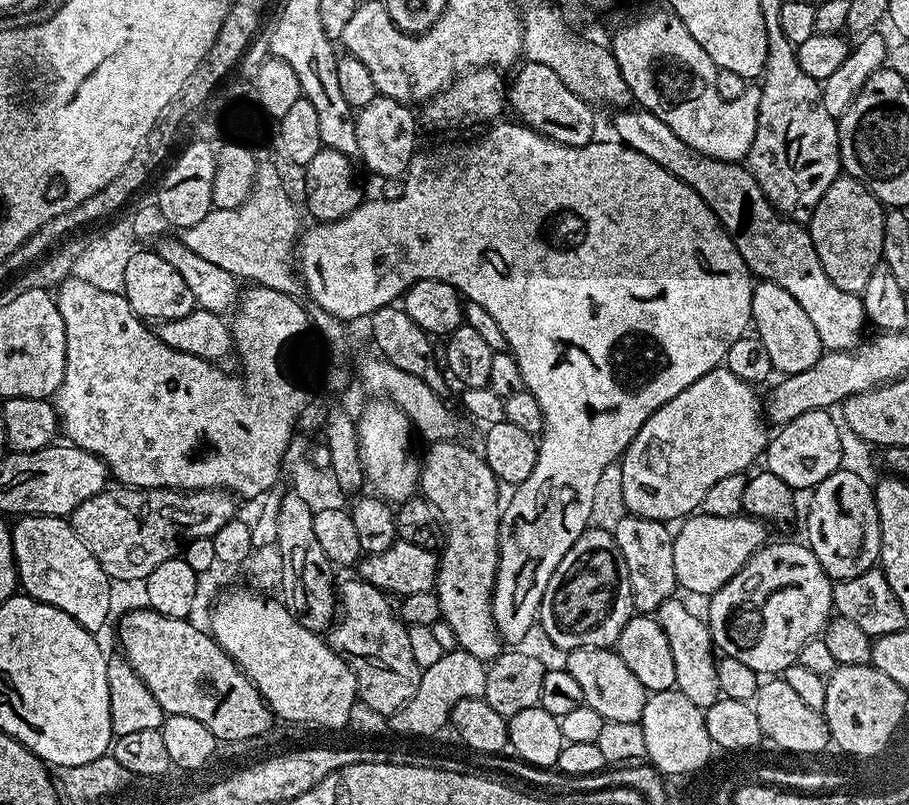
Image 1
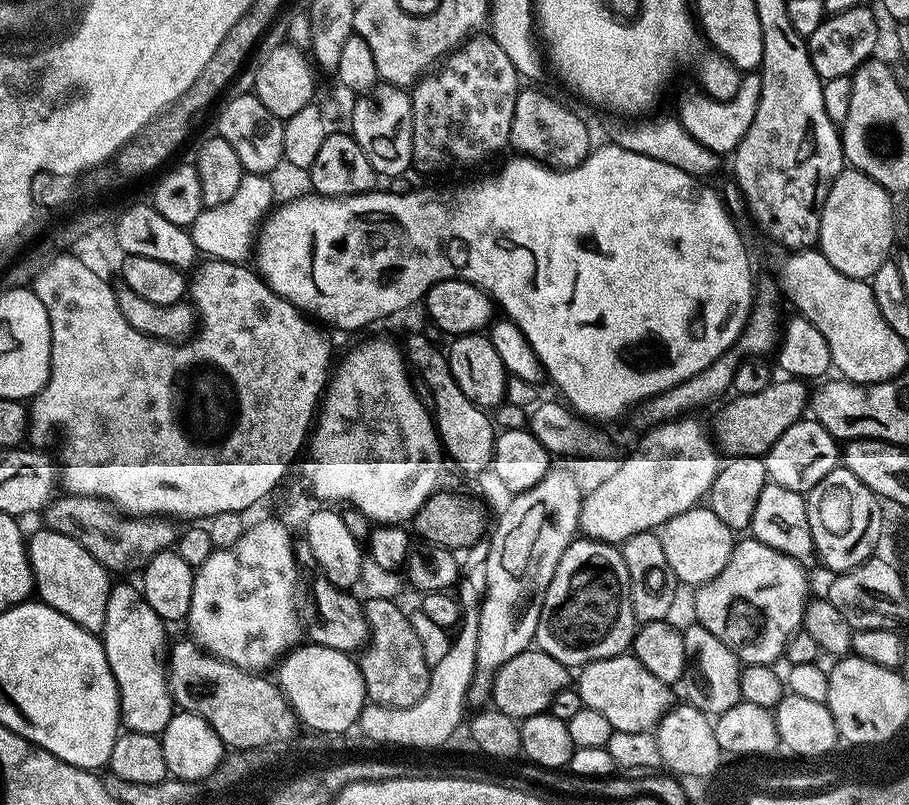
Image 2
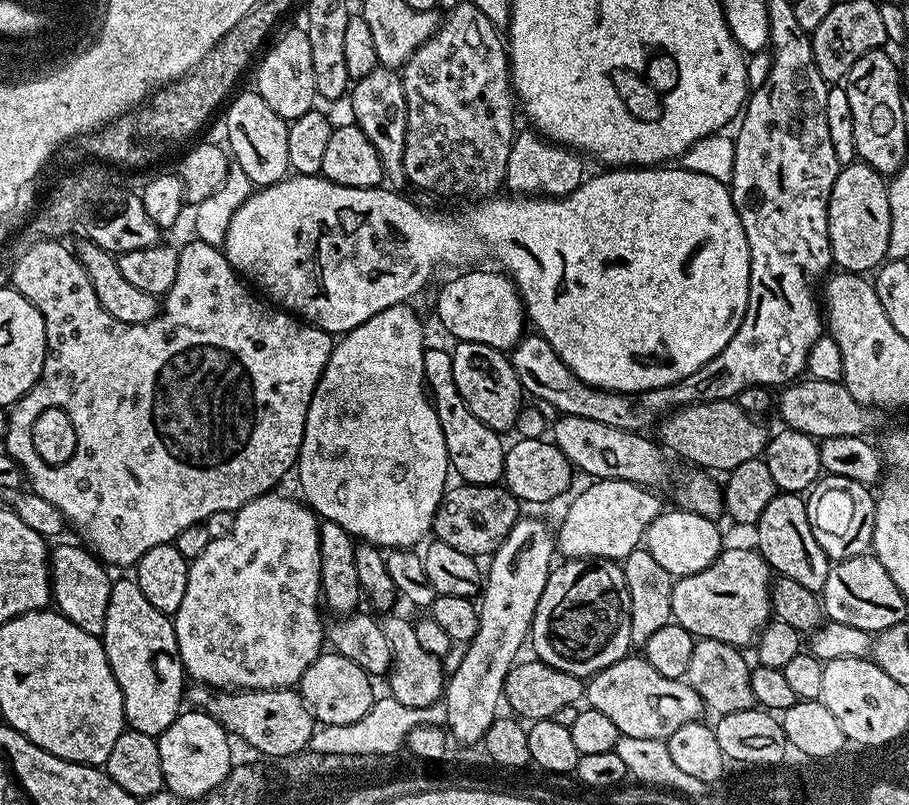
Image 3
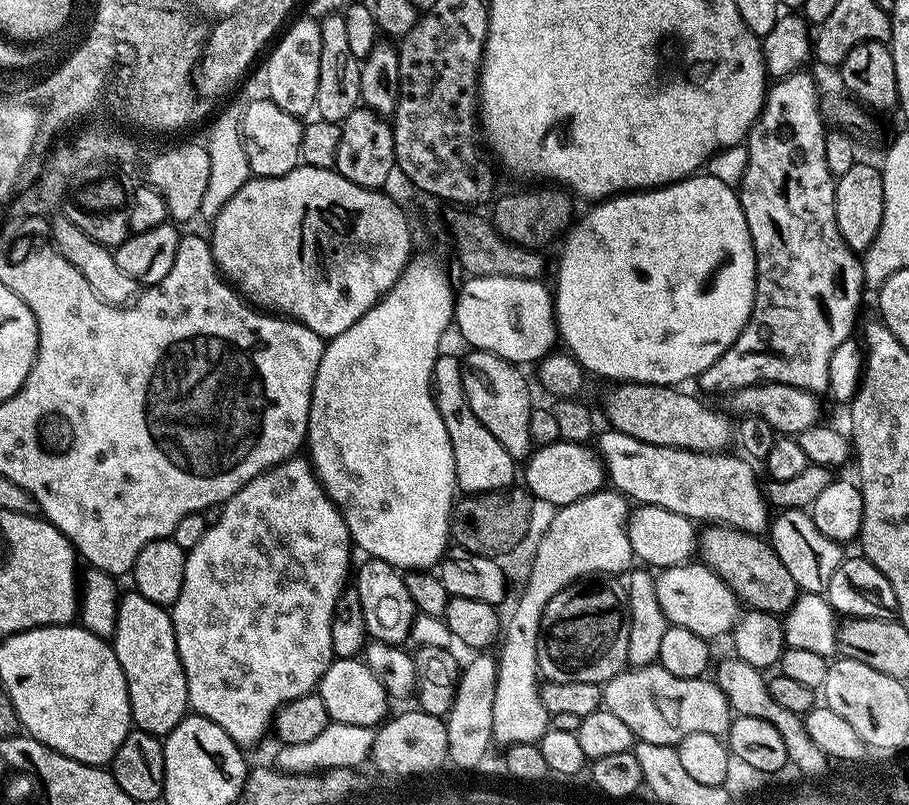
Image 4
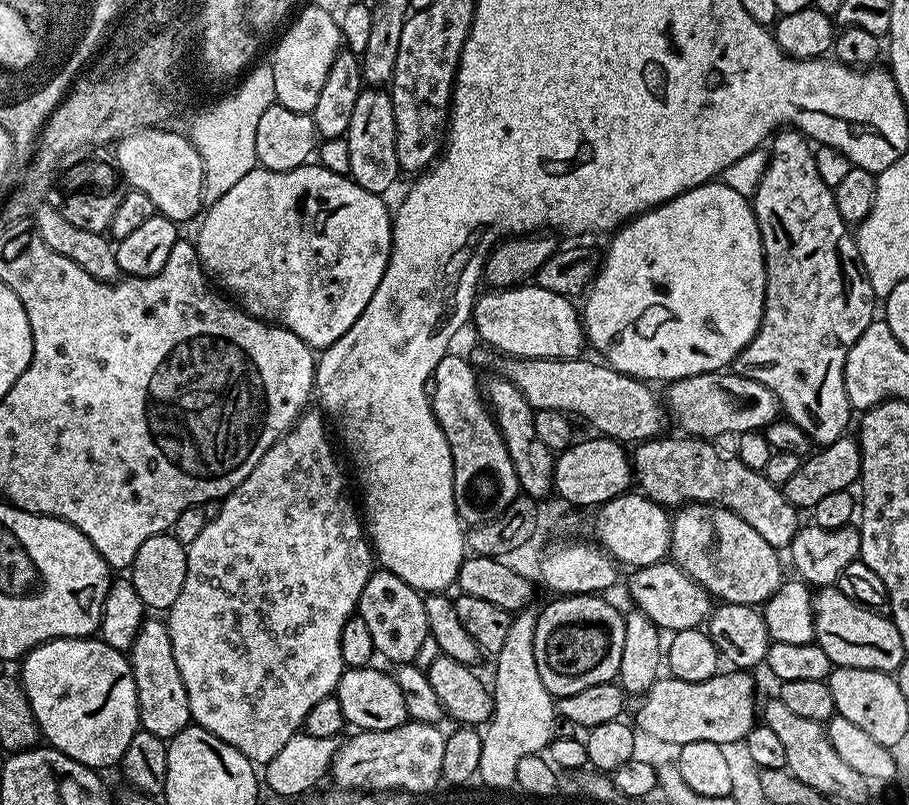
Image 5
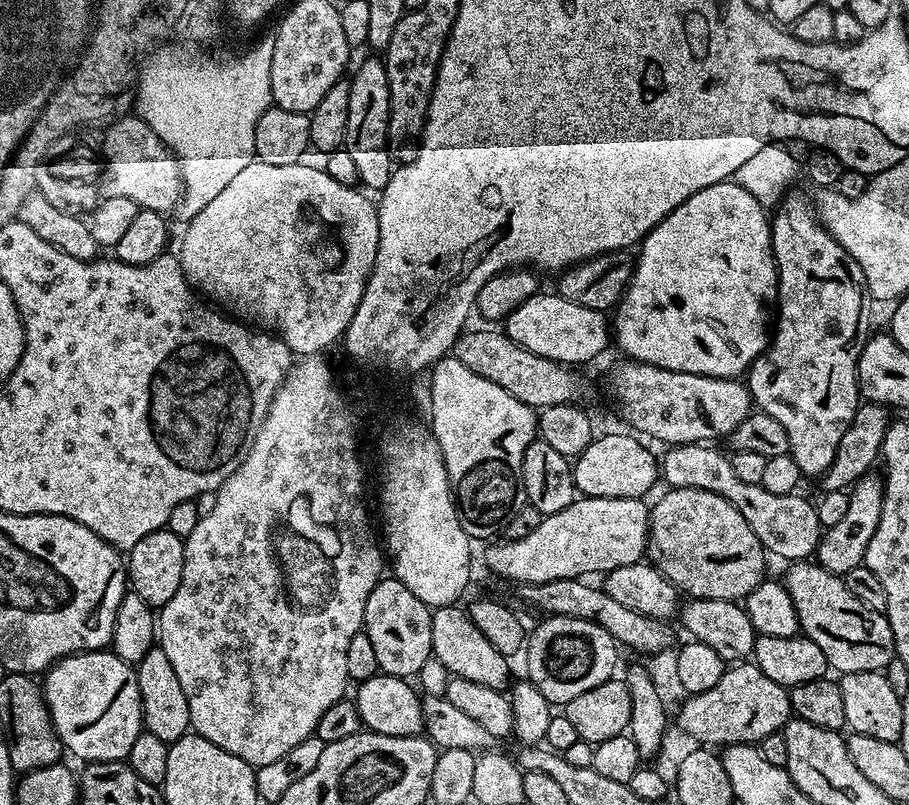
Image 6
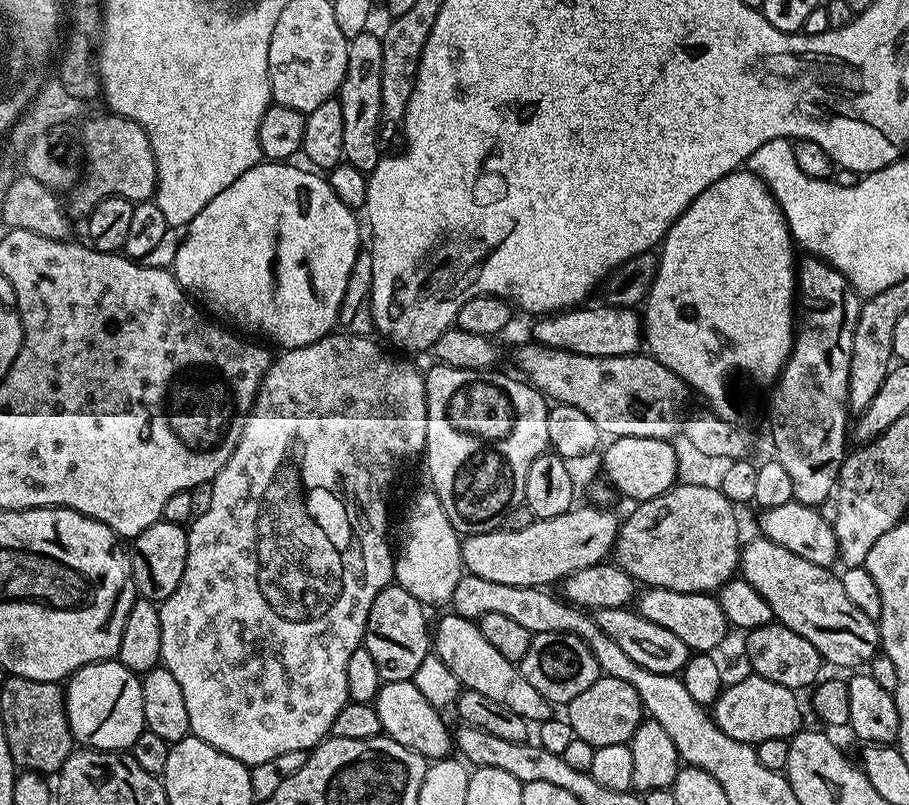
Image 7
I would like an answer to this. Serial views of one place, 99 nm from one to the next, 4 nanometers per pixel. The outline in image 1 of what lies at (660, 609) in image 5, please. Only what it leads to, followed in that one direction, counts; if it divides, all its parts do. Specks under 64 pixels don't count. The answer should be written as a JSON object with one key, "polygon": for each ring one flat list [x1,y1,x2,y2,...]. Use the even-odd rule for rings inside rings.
{"polygon":[[792,540,765,543,749,558,746,566,742,566,742,570,712,593,707,601,706,623,712,634,713,645,724,656,738,658,738,662,750,666,750,670,758,674,783,674,790,665,799,661,800,652,808,641,817,639,832,619,832,586,833,581,824,573,807,543,795,544]]}

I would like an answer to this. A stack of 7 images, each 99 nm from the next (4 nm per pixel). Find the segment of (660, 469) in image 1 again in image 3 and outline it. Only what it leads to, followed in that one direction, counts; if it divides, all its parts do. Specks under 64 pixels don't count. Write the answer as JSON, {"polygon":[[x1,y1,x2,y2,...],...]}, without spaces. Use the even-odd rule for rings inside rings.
{"polygon":[[596,480,589,483,585,492,580,492,572,500,572,505,564,512,564,521,560,524,560,532,555,533,554,540,558,552,564,558,599,558,622,562,633,550,641,547,644,531,654,522,654,518,662,511,660,500,651,487,625,480]]}

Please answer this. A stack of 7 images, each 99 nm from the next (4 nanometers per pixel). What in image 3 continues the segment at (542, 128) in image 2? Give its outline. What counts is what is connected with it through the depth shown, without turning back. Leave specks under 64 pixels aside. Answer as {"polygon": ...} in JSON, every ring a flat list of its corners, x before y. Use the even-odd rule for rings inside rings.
{"polygon":[[535,130,527,131,517,131,516,137,512,139,510,162,504,179,507,191,512,194,535,194,540,198,563,198,574,190,578,190,578,186,586,179,584,164,580,161,583,159,573,149,565,148,562,144,553,144,551,140,541,136]]}

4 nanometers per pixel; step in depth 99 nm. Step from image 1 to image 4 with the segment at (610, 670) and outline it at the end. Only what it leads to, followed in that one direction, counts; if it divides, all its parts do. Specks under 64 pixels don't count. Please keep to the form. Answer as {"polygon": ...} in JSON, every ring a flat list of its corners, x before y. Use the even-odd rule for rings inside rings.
{"polygon":[[659,662,641,668,629,667,602,685,602,706,630,726,639,742,678,746,690,734,723,737,734,713,726,694,712,678,674,678]]}

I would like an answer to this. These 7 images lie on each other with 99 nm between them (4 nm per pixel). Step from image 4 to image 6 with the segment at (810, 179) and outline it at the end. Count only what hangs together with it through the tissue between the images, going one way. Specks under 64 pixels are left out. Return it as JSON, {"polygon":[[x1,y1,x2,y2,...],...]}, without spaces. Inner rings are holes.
{"polygon":[[785,195,775,209,774,215,770,220,772,230,772,256,776,260,776,296,778,304,780,300,780,321,775,321,774,331,771,333,770,339,761,352,760,357,752,364,746,373,746,387,748,393,752,395,755,407,761,412,770,414,770,418,778,418,778,422,782,422,783,429,788,435,788,446,791,449,790,455,794,458,794,462,798,462,798,470,801,477,816,476,823,477,824,471,830,466,830,462,836,453,838,442,842,442,842,434,846,434,846,426,850,426,850,422,854,418,854,414,859,410,862,397,860,394,860,383,858,382,858,358,860,357,861,341,856,341,856,335,860,332,860,323,864,320,864,300,866,301,866,289,864,286,864,271,862,266,858,266,858,262,854,262,854,258,850,258,848,251,832,237,829,232,824,229,824,225,820,223,819,216,816,215,813,205,808,204,800,196]]}

